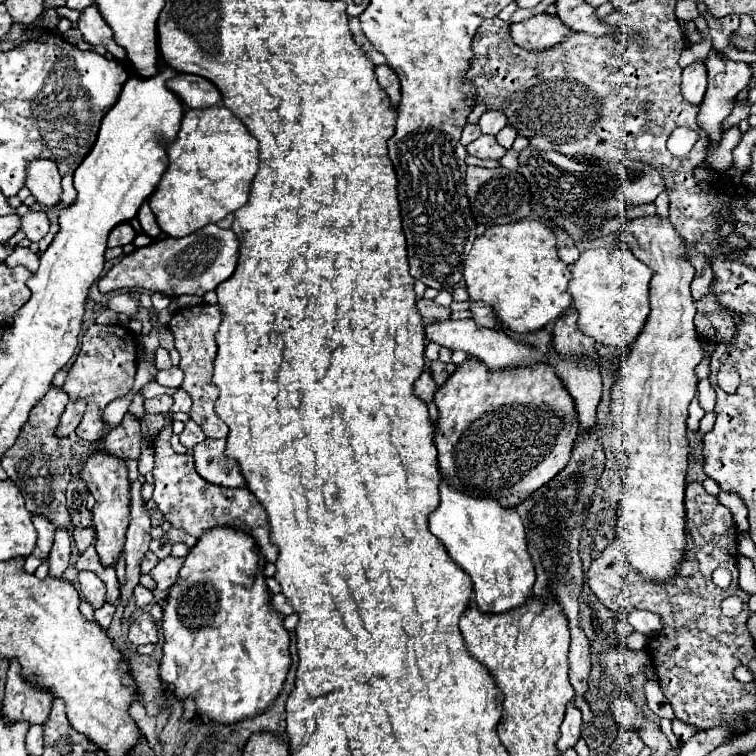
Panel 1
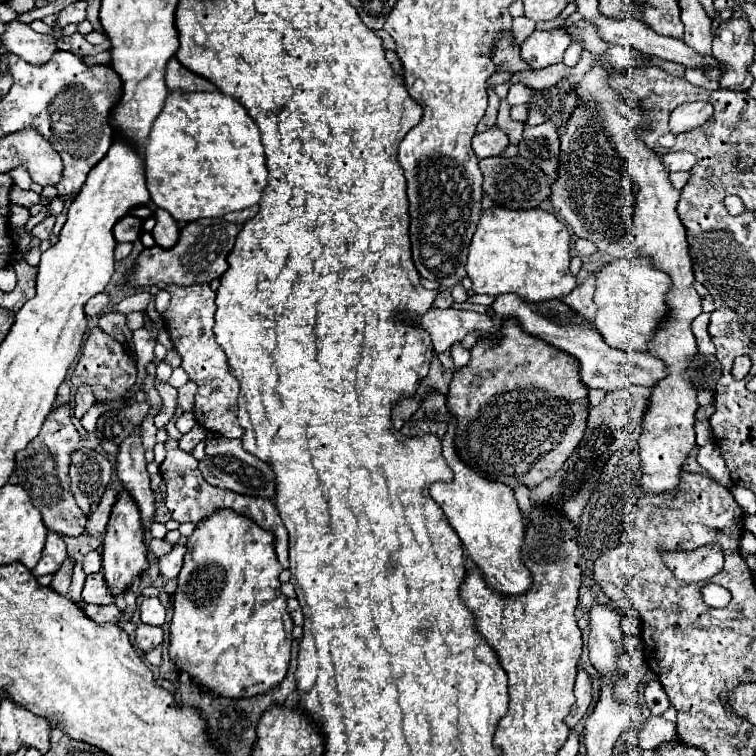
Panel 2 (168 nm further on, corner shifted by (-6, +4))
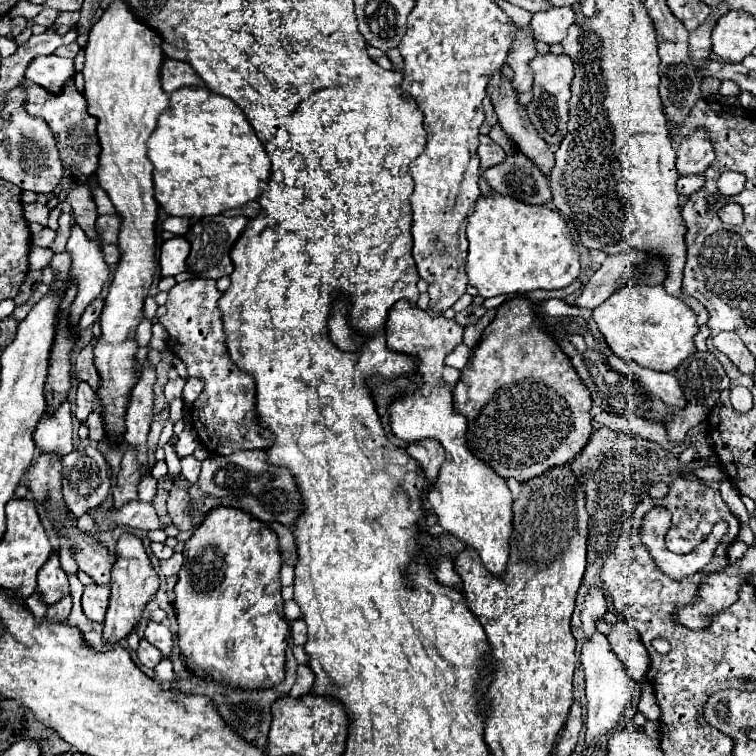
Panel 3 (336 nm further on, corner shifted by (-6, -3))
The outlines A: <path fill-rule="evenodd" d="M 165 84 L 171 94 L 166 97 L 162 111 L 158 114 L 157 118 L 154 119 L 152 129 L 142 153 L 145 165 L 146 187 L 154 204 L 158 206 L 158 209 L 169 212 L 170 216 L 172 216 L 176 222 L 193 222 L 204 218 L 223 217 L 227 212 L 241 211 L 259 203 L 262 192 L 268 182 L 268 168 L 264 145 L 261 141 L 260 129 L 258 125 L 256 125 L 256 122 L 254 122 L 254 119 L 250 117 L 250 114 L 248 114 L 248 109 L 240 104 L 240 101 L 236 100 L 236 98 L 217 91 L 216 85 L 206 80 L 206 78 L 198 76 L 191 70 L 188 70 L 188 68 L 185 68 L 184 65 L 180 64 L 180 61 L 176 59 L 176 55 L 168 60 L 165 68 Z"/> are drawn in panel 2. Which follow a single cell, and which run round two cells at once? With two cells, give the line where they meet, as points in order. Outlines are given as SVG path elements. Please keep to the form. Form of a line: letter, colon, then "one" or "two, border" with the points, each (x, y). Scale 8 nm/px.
A: two, border (216, 91), (184, 91), (177, 89), (171, 92)

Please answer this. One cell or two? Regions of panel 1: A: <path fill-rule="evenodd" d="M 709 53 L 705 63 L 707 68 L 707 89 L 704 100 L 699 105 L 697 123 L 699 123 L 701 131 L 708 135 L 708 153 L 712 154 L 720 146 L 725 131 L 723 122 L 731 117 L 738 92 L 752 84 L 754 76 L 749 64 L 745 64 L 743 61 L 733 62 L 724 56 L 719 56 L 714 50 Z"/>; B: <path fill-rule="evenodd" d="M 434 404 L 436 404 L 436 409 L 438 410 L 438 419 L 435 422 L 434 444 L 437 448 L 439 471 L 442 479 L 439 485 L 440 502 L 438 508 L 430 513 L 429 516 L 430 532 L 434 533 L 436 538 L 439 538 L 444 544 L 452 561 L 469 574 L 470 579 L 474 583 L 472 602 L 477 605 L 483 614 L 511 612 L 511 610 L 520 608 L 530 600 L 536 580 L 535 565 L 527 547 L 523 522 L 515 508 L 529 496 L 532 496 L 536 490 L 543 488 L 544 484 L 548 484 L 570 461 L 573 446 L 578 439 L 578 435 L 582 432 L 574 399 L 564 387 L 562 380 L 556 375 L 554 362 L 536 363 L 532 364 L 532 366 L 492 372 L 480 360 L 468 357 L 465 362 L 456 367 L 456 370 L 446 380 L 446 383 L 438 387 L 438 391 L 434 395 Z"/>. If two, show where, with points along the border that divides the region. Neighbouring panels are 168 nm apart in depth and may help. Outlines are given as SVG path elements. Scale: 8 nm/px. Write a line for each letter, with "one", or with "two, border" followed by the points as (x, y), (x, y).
A: one
B: two, border (442, 479), (456, 490), (474, 497), (491, 497), (503, 506), (514, 508)

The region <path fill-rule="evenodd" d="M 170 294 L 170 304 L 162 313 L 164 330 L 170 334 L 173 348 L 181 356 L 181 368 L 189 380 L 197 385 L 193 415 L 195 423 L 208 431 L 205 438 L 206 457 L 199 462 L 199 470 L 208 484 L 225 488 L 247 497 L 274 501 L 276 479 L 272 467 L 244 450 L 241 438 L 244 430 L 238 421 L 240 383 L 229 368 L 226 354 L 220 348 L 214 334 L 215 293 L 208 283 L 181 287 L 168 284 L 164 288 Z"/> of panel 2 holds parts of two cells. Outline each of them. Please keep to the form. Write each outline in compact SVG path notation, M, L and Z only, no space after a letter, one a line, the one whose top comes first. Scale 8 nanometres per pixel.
M208 283L181 287L168 284L164 288L170 294L170 304L162 313L164 330L170 334L173 348L181 356L181 368L189 380L197 385L193 415L195 423L202 425L208 434L219 434L229 439L241 439L244 430L238 421L240 383L229 368L226 354L220 348L214 334L215 293Z
M213 433L208 434L205 441L206 457L199 462L199 470L208 484L247 497L274 501L276 497L275 472L268 463L244 450L241 439L229 439Z

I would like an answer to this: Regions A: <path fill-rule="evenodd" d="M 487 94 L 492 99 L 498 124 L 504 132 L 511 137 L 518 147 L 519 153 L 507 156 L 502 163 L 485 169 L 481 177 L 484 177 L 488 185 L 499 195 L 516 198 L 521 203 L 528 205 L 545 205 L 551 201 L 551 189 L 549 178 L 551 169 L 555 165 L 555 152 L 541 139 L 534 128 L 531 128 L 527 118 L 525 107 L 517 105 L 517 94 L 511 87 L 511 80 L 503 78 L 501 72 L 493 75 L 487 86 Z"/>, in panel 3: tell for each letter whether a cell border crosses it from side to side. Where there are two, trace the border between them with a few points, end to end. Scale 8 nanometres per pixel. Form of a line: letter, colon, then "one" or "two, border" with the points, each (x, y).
A: two, border (519, 152), (525, 154), (547, 177)

